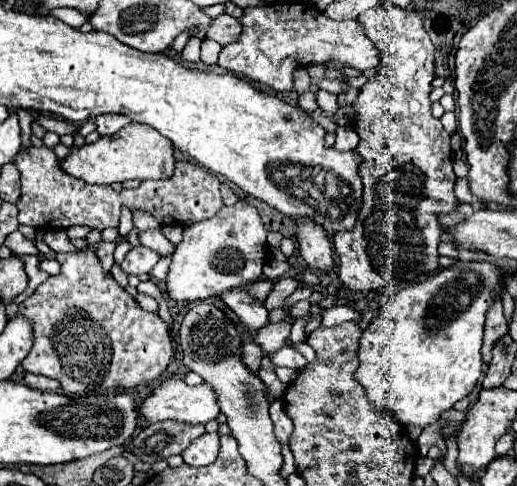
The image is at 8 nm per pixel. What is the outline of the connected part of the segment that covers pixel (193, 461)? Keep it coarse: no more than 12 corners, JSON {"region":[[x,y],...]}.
{"region":[[203,434],[183,450],[191,466],[219,454],[219,434]]}

